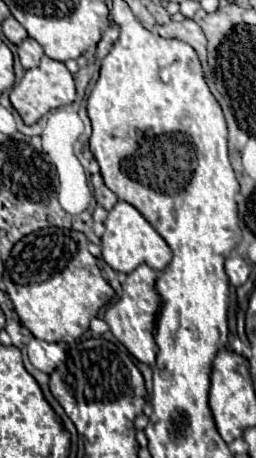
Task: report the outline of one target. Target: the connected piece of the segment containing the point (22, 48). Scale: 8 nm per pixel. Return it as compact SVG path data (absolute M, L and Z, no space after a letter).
M27 37L27 39L17 47L17 53L19 53L19 59L21 59L23 69L33 69L33 67L39 65L39 61L41 61L41 57L43 57L43 47L41 47L35 39Z

